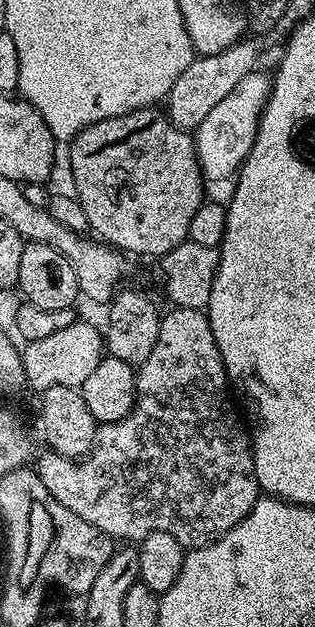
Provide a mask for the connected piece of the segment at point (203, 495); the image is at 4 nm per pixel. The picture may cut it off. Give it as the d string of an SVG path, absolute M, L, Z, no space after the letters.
M183 307L170 309L167 315L165 312L160 318L160 333L156 336L156 346L153 347L152 353L148 353L148 361L144 361L141 367L137 368L134 380L134 408L120 421L103 423L99 426L97 433L94 434L94 447L81 462L58 455L51 450L47 450L46 455L39 454L36 459L36 462L38 461L36 470L40 481L44 481L44 489L48 489L48 493L52 493L52 497L56 497L60 505L72 509L76 517L84 517L88 525L96 525L96 529L100 529L115 541L140 541L153 531L172 533L172 537L176 537L176 541L180 541L184 549L203 547L216 541L225 531L235 527L244 517L248 517L248 513L258 504L260 498L260 488L254 468L252 435L248 427L238 420L238 415L230 404L230 395L226 392L226 387L228 388L226 367L222 363L216 337L212 337L212 325L205 310L197 311Z

